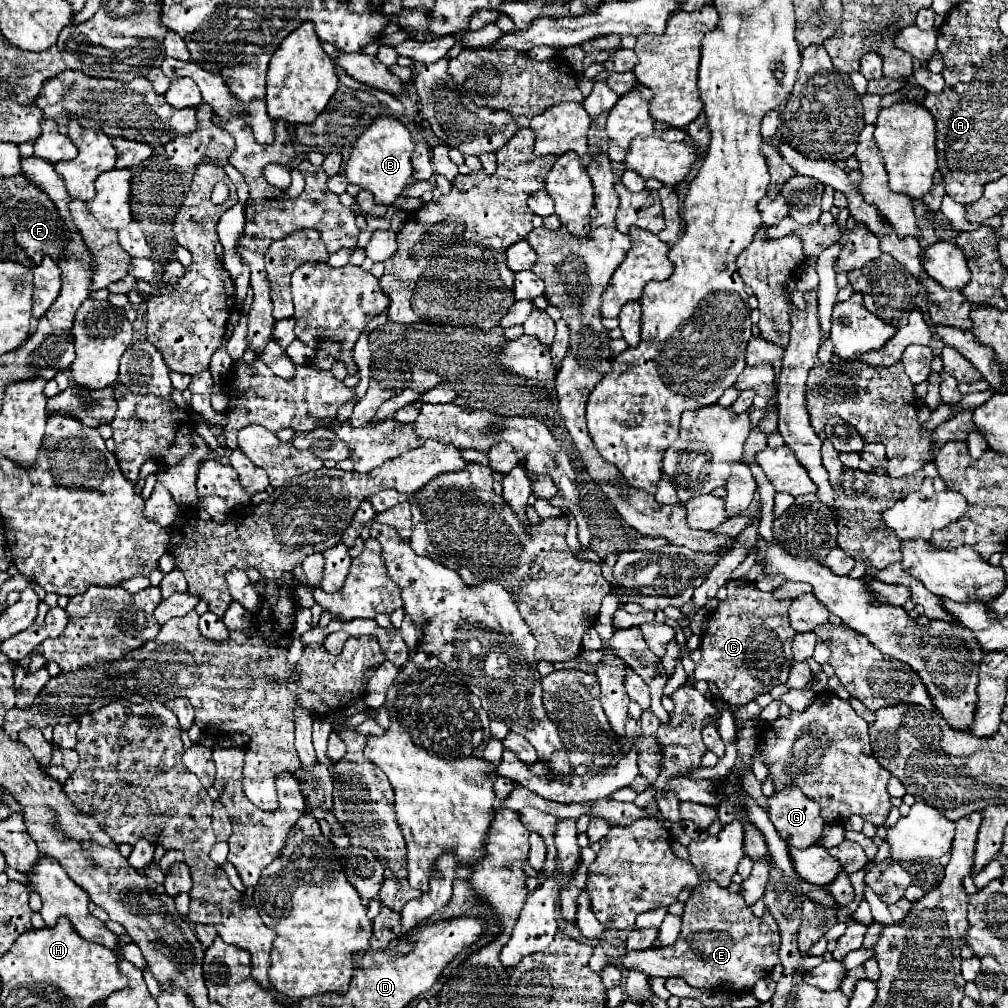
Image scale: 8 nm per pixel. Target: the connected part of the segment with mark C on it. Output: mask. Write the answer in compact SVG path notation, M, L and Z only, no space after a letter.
M729 580L727 592L729 596L709 614L707 628L701 634L703 660L695 668L693 680L717 684L727 704L743 706L755 700L755 696L769 692L769 688L787 682L795 662L791 650L795 630L789 624L789 606L793 600L779 600L773 594L761 592L755 582L739 584L739 580Z

